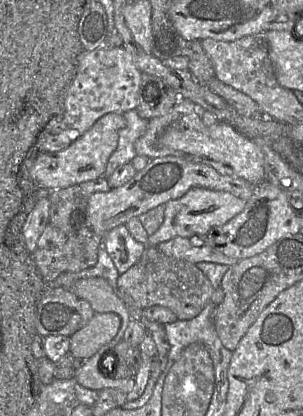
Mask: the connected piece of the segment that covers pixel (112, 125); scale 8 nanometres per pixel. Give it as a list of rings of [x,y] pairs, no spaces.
[[[108,113],[62,151],[39,153],[30,170],[32,180],[40,187],[54,191],[103,176],[108,160],[117,148],[119,132],[125,125],[124,113]]]

